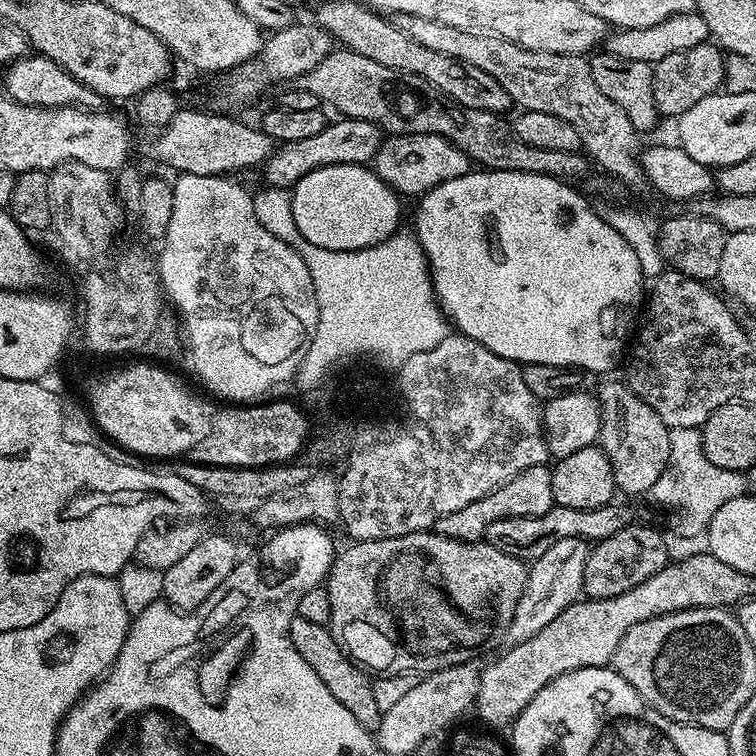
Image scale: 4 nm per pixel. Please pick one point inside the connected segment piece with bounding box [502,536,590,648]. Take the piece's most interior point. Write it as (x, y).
(554, 581)

